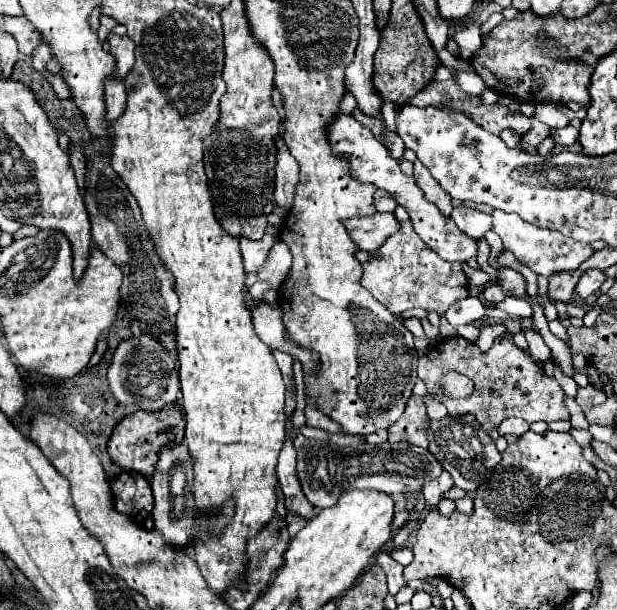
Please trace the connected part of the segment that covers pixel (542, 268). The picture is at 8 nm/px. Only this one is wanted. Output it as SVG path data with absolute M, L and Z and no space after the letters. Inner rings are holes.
M493 211L491 217L493 217L493 227L491 229L501 237L505 249L509 249L519 261L523 261L537 275L551 277L557 271L573 271L595 252L589 244L573 241L573 239L565 239L557 231L533 227L533 223L525 223L519 215Z

